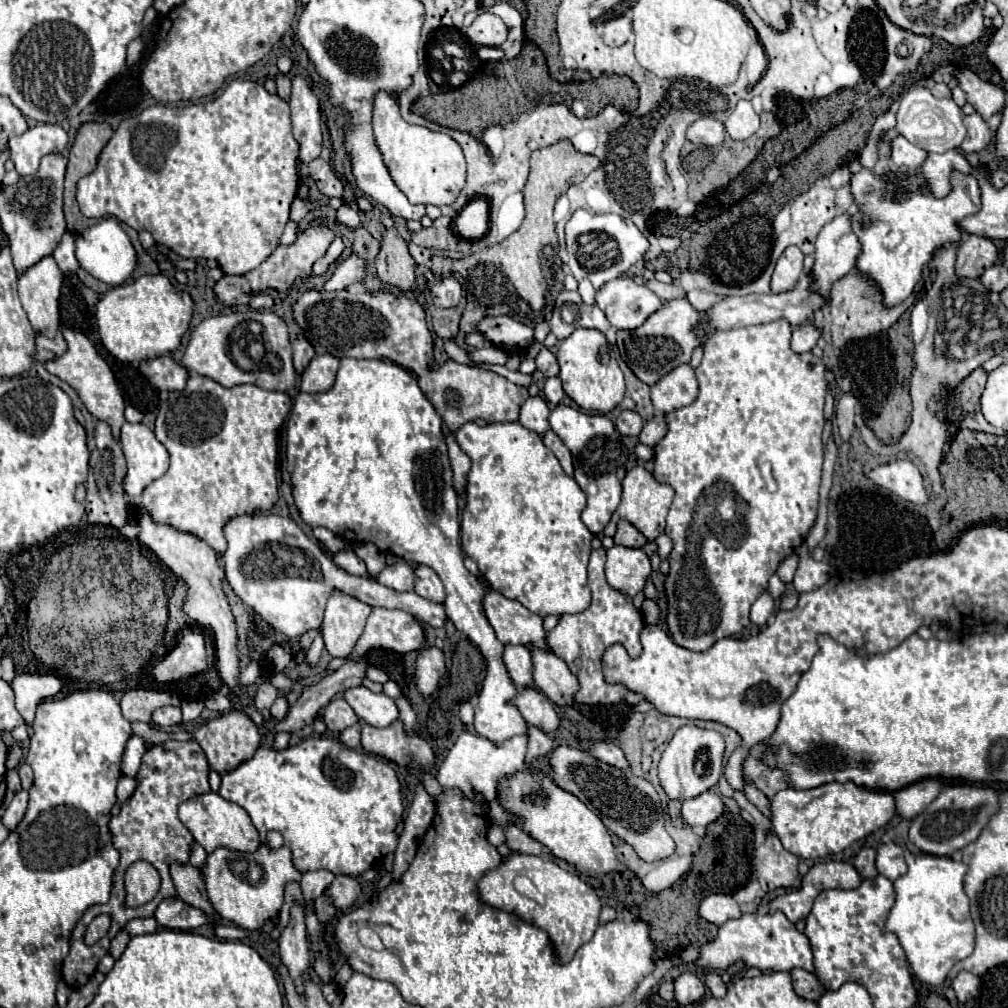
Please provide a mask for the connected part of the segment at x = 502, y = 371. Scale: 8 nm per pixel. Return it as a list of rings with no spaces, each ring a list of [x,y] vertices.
[[[478,364],[478,366],[488,368],[488,370],[492,370],[492,372],[504,376],[504,378],[510,380],[512,384],[518,384],[518,386],[524,386],[524,388],[528,388],[528,386],[532,384],[532,376],[528,376],[528,374],[522,374],[522,372],[510,372],[510,370],[504,368],[504,366],[492,366],[492,364]]]

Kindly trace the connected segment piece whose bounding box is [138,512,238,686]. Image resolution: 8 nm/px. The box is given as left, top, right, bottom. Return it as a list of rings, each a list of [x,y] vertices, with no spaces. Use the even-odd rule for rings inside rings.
[[[142,512],[140,516],[140,542],[146,544],[176,576],[182,576],[190,588],[188,600],[184,604],[184,610],[192,620],[196,620],[198,626],[202,626],[206,632],[212,634],[214,646],[216,646],[216,660],[218,660],[218,670],[222,676],[222,682],[228,686],[234,686],[238,680],[238,652],[236,652],[236,624],[234,616],[230,612],[228,600],[222,592],[222,568],[220,562],[216,560],[212,548],[204,544],[200,538],[184,532],[176,532],[174,528],[162,526],[162,524],[152,524],[152,518]]]

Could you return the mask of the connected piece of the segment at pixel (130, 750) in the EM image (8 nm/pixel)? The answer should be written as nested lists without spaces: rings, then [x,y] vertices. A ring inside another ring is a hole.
[[[134,734],[128,740],[128,746],[126,746],[126,752],[124,752],[124,758],[122,758],[122,774],[124,776],[136,776],[144,752],[146,752],[146,740],[142,736]]]

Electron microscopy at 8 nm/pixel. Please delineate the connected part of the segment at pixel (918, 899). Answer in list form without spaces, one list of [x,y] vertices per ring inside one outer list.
[[[906,854],[908,872],[894,882],[896,902],[886,920],[884,932],[898,936],[898,942],[910,962],[912,974],[928,984],[940,986],[950,968],[972,954],[974,924],[970,916],[970,900],[964,892],[962,880],[968,870],[964,862],[946,856]]]

